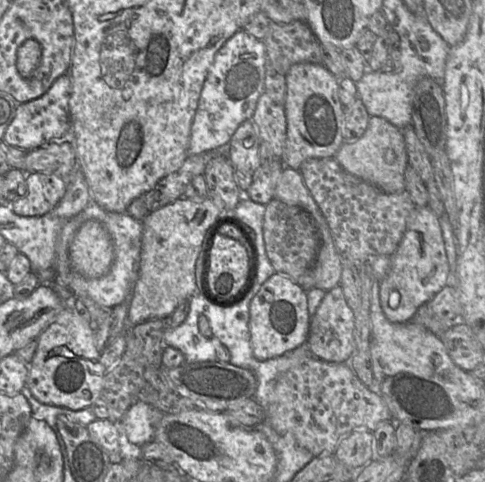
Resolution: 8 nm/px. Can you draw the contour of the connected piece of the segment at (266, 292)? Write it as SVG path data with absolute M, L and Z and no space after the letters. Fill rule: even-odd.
M272 274L250 303L249 331L253 355L264 361L281 356L306 343L311 316L307 291L288 276Z

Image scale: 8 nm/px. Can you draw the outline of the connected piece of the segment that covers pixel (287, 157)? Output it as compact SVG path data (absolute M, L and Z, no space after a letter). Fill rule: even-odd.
M297 63L290 67L286 76L286 99L284 111L287 132L281 161L285 167L299 170L301 164L309 158L334 158L343 144L344 106L338 93L338 79L323 64Z

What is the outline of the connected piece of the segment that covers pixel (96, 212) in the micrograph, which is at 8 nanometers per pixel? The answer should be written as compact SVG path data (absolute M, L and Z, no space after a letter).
M93 204L77 219L100 222L111 236L114 247L114 260L110 270L99 278L85 278L74 270L67 277L55 277L55 283L69 289L75 297L86 297L100 306L114 307L131 296L132 287L140 267L143 225L127 212L112 212Z

